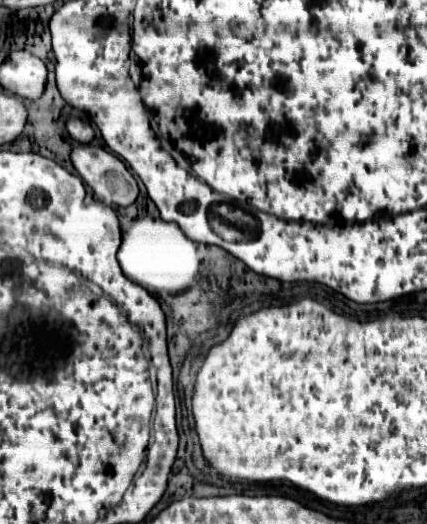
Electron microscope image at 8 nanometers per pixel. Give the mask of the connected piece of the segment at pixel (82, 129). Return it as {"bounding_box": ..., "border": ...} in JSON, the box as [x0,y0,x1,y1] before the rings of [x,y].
{"bounding_box":[67,119,93,143],"border":[[[69,119],[67,121],[67,131],[69,131],[69,135],[75,139],[75,141],[79,141],[79,143],[91,143],[91,139],[93,139],[93,129],[91,129],[91,125],[87,123],[87,121],[83,121],[83,119]]]}

